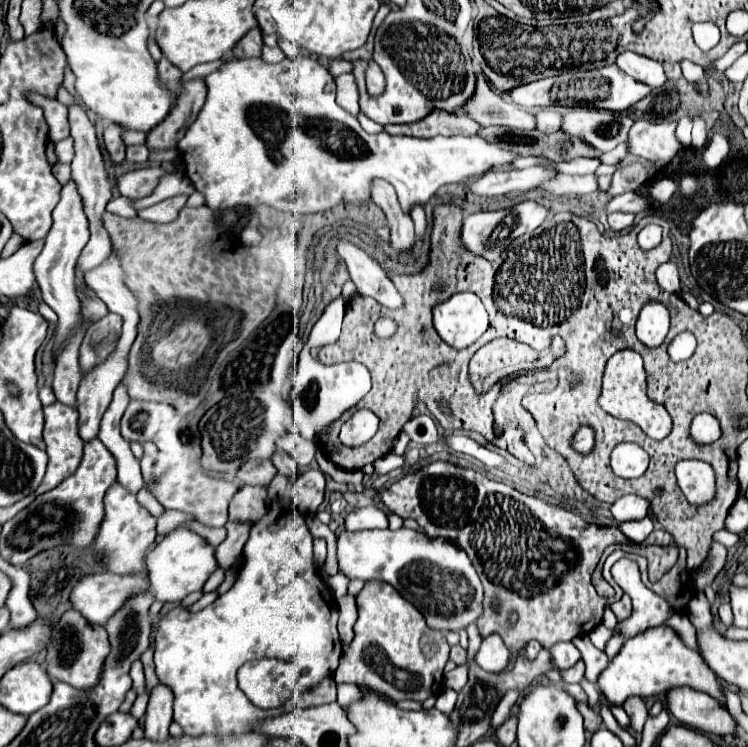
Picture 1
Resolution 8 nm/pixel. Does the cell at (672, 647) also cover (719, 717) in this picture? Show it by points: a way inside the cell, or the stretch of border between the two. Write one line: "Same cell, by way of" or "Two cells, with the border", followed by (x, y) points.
Two cells, with the border (661, 698), (665, 696), (665, 692), (674, 687), (688, 686), (702, 693), (710, 694), (710, 697), (724, 705)

